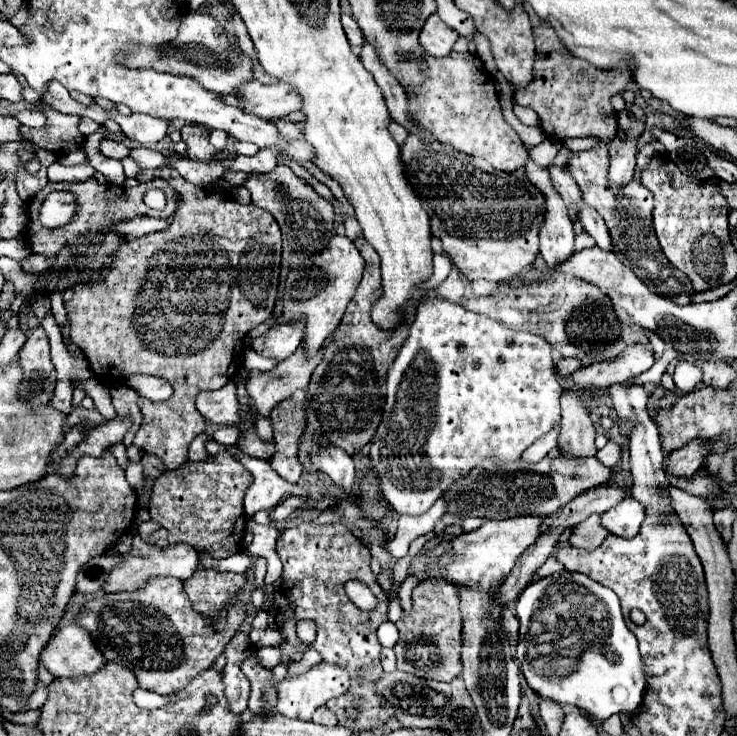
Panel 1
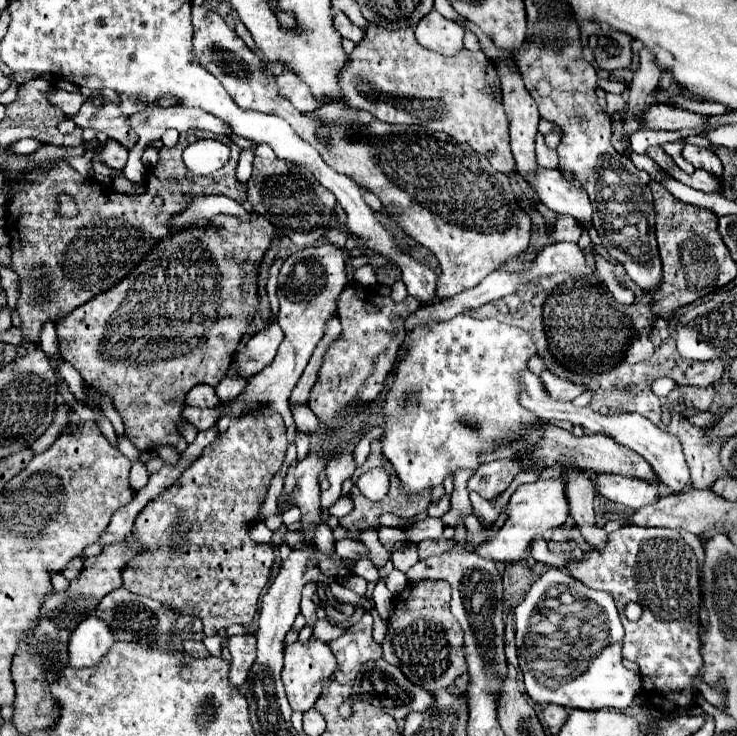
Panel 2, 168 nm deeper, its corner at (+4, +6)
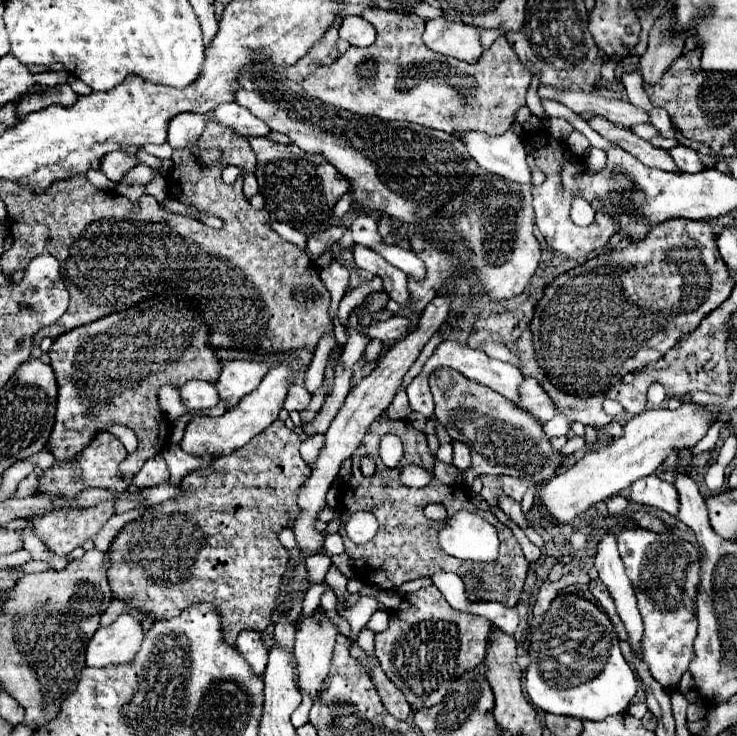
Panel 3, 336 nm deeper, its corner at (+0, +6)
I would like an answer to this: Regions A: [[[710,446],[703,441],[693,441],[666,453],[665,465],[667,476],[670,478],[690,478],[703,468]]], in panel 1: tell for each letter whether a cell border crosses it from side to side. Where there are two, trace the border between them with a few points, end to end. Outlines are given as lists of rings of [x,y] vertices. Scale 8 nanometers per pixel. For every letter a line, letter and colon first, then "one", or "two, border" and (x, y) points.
A: one

